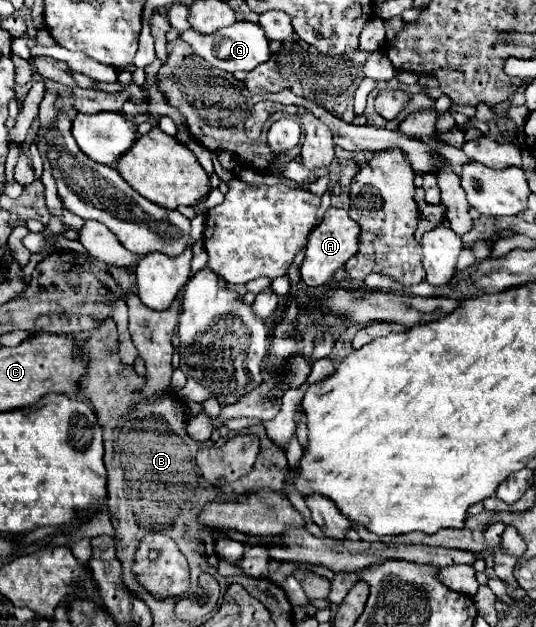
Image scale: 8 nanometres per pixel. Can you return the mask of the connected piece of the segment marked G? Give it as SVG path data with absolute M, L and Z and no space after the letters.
M236 21L232 27L224 27L220 31L214 31L212 35L204 35L200 31L188 29L180 35L186 43L192 45L194 53L200 55L204 61L208 61L214 67L220 67L222 71L234 73L234 71L252 71L256 65L264 63L264 59L270 57L268 39L258 23L252 21Z

